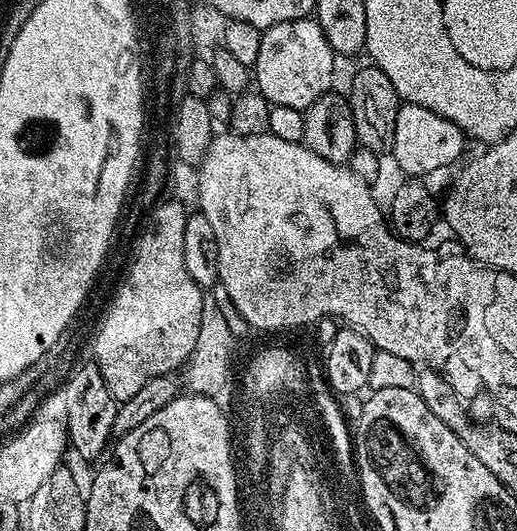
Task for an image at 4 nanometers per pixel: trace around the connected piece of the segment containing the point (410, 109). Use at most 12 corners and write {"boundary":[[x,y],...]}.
{"boundary":[[402,103],[392,158],[406,177],[450,167],[468,136]]}

